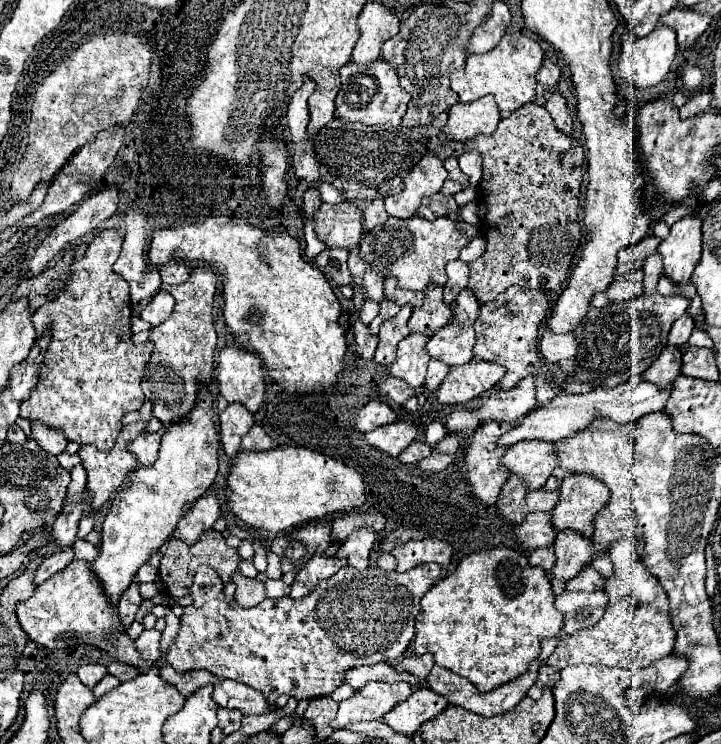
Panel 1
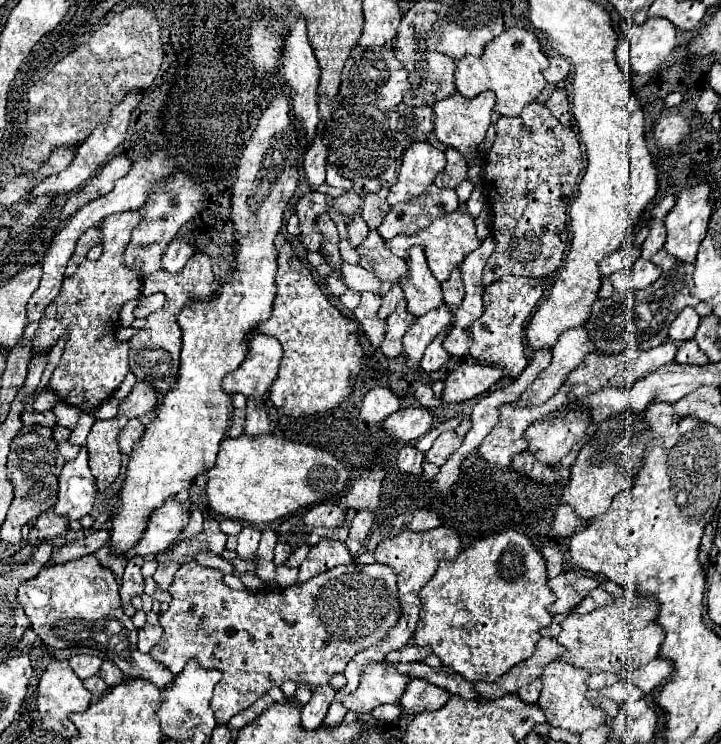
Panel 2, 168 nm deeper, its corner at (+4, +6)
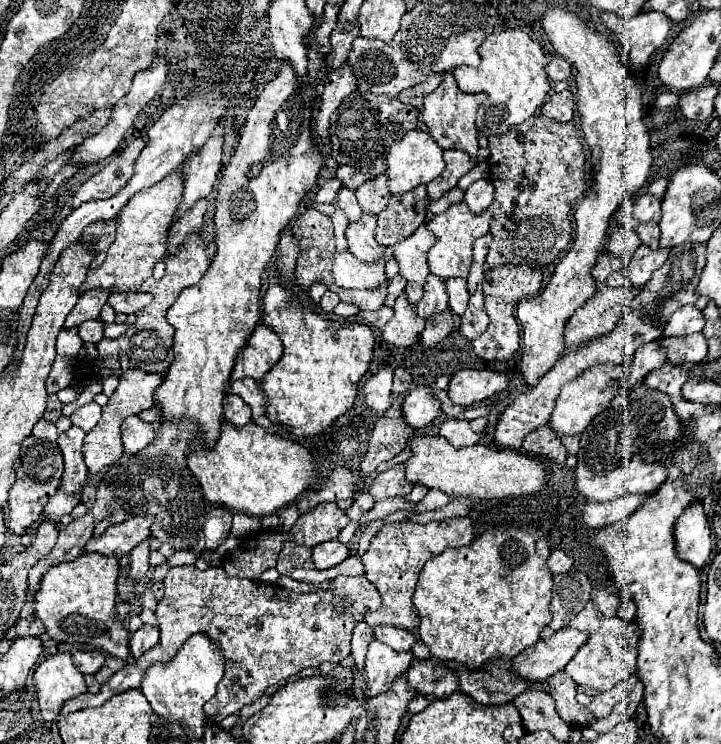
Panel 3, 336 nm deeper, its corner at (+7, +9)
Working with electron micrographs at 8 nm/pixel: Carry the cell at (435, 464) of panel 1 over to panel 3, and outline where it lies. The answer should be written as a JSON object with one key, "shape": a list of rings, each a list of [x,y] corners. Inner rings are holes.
{"shape":[[[448,419],[440,425],[438,433],[456,449],[460,447],[466,447],[466,445],[476,445],[478,443],[478,435],[470,429],[468,421],[458,421],[458,419]]]}

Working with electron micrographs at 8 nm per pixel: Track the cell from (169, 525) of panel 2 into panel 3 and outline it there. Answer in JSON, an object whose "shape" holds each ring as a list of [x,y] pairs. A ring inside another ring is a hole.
{"shape":[[[134,515],[124,523],[110,525],[102,539],[90,539],[84,547],[84,551],[98,551],[100,555],[116,555],[124,557],[132,547],[142,543],[152,535],[150,527],[154,525],[156,517],[154,515]]]}

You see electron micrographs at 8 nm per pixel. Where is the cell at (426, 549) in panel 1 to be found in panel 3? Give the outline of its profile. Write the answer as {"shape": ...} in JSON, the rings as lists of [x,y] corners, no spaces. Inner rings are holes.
{"shape":[[[468,517],[432,521],[426,525],[418,525],[410,521],[384,525],[380,533],[370,541],[368,551],[362,555],[366,575],[382,595],[382,607],[366,615],[364,621],[372,629],[378,625],[394,625],[414,631],[418,627],[418,613],[414,611],[412,595],[426,561],[436,557],[446,547],[464,547],[472,543],[472,539],[474,539],[474,531],[472,531],[472,521]]]}

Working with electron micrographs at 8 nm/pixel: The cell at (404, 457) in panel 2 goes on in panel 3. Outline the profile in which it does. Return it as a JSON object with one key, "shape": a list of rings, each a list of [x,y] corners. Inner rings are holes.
{"shape":[[[404,463],[394,465],[392,469],[380,473],[376,477],[376,481],[370,487],[370,493],[376,497],[376,501],[384,499],[384,497],[394,497],[394,495],[402,495],[406,497],[412,491],[414,483],[410,483],[406,479],[406,467]]]}

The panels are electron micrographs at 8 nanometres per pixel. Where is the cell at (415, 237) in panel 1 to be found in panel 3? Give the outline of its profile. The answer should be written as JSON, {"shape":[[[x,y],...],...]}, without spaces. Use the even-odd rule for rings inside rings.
{"shape":[[[456,203],[448,211],[436,215],[432,221],[426,223],[426,227],[434,233],[436,243],[428,251],[428,265],[432,269],[432,275],[440,279],[450,277],[466,277],[472,263],[472,243],[474,239],[482,237],[490,229],[490,213],[484,211],[482,215],[474,215],[466,203]]]}

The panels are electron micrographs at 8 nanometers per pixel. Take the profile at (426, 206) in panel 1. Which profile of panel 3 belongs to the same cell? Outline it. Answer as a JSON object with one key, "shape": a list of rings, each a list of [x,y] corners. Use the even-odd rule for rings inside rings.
{"shape":[[[416,187],[404,195],[392,195],[388,207],[378,215],[376,241],[384,247],[392,247],[410,237],[426,221],[426,207],[430,197],[426,187]]]}

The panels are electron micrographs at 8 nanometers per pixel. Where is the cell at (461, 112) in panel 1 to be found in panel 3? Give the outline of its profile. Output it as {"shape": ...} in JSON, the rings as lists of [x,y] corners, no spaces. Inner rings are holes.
{"shape":[[[444,73],[444,81],[438,85],[436,91],[426,95],[424,99],[424,109],[422,109],[422,119],[428,125],[430,135],[436,139],[436,143],[442,149],[460,149],[478,163],[478,127],[476,127],[476,111],[478,107],[488,99],[486,93],[462,93],[454,81],[452,73]]]}

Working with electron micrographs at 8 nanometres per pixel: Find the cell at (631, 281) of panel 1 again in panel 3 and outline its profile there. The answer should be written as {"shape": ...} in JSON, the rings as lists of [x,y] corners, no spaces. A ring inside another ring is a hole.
{"shape":[[[640,245],[638,251],[634,253],[626,273],[630,277],[630,283],[634,287],[642,287],[650,277],[652,273],[662,267],[662,263],[668,259],[668,251],[666,249],[658,249],[658,251],[652,251],[650,247],[646,245]]]}

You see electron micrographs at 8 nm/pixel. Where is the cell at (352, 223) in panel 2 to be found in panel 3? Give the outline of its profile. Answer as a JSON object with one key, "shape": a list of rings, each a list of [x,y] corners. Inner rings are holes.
{"shape":[[[342,187],[342,189],[340,189],[340,193],[338,193],[336,203],[338,203],[338,207],[346,213],[346,217],[348,217],[348,221],[350,221],[350,223],[352,223],[352,221],[356,221],[356,219],[362,215],[362,209],[360,209],[360,205],[358,205],[356,195],[354,195],[354,191],[352,191],[352,189]]]}

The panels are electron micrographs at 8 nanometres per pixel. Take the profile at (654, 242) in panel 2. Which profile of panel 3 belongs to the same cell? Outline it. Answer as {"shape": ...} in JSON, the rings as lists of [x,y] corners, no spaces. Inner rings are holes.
{"shape":[[[648,193],[638,197],[634,203],[634,219],[640,223],[660,223],[660,219],[662,219],[660,201],[662,199],[652,197]]]}

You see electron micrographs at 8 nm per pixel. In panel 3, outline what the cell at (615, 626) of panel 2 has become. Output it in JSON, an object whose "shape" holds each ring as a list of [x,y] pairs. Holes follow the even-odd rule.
{"shape":[[[588,601],[586,607],[572,617],[568,627],[588,633],[588,641],[576,651],[574,659],[564,667],[564,671],[576,681],[576,685],[584,685],[594,691],[608,691],[622,679],[636,673],[636,657],[638,657],[638,639],[640,629],[636,627],[634,639],[634,623],[625,623],[621,618],[604,617],[602,613]]]}

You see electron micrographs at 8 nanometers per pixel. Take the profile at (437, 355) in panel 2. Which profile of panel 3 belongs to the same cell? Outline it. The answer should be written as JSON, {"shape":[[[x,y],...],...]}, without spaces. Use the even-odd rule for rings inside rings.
{"shape":[[[446,309],[438,315],[432,315],[430,319],[426,319],[426,329],[422,333],[422,343],[426,347],[436,347],[452,333],[452,329],[454,329],[454,319],[452,319],[450,309]]]}

